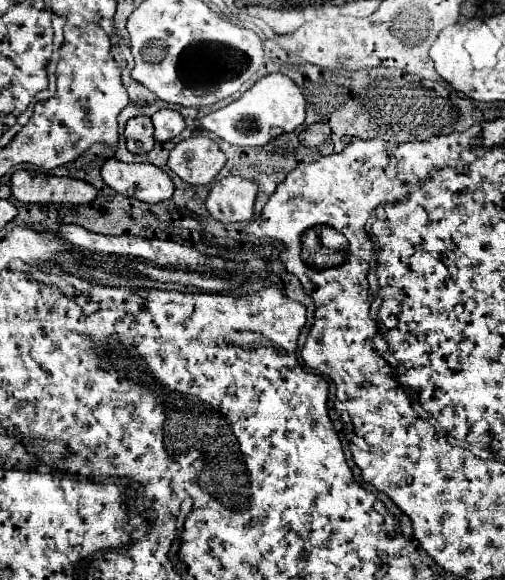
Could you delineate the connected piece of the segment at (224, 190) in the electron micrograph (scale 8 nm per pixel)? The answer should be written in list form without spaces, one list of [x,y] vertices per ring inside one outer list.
[[[228,175],[210,189],[206,209],[220,223],[248,221],[254,213],[256,193],[258,185],[252,179]]]

